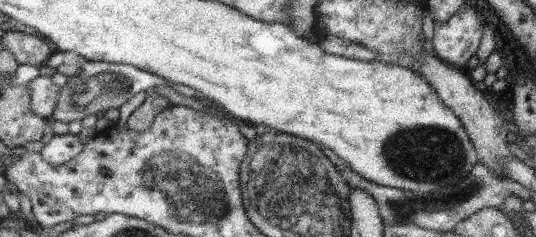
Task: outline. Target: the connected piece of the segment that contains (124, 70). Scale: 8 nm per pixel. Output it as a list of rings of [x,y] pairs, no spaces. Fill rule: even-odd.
[[[86,60],[79,66],[78,73],[67,76],[66,83],[59,88],[51,116],[54,120],[67,124],[72,120],[81,120],[88,114],[96,114],[98,111],[113,116],[116,109],[136,92],[162,85],[167,86],[166,81],[160,76],[138,70],[128,64]]]

